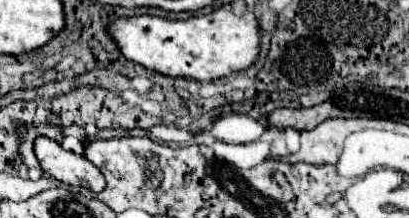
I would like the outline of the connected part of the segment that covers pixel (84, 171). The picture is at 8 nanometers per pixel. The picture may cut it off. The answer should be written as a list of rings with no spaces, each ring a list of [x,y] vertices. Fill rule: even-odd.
[[[42,136],[34,144],[34,152],[42,170],[50,172],[56,180],[70,186],[82,186],[94,192],[102,192],[106,188],[102,172],[90,160],[66,152],[58,142]]]

